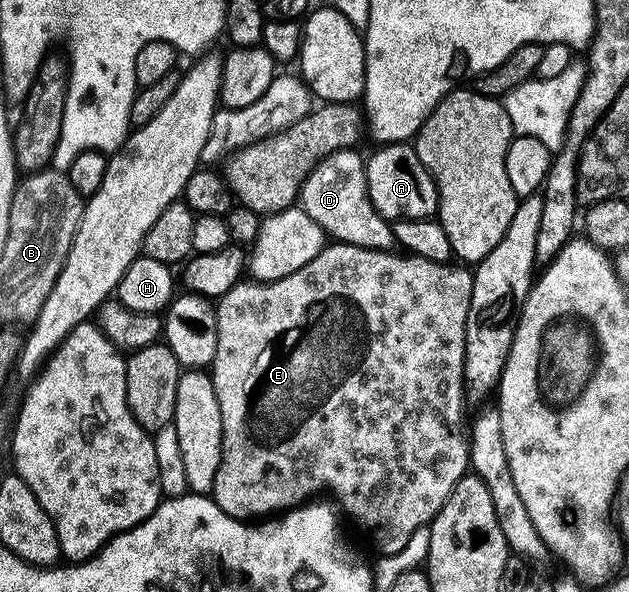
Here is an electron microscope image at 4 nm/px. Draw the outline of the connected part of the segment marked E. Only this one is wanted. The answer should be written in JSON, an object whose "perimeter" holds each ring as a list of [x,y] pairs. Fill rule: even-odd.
{"perimeter":[[[333,243],[333,244],[330,244],[330,245],[329,245],[329,246],[328,246],[328,247],[326,247],[326,249],[325,249],[325,250],[324,250],[324,251],[323,251],[323,252],[321,252],[321,253],[320,253],[320,255],[318,255],[318,257],[317,257],[317,258],[315,258],[315,260],[313,260],[313,261],[312,261],[312,262],[311,262],[311,263],[307,263],[307,267],[303,267],[303,271],[299,271],[299,272],[298,272],[298,273],[296,273],[296,274],[295,274],[295,275],[291,275],[291,276],[290,276],[290,277],[288,277],[288,278],[287,278],[287,279],[283,279],[283,280],[282,280],[282,281],[275,281],[275,282],[272,282],[272,283],[242,283],[242,284],[239,284],[239,285],[237,285],[237,286],[236,286],[236,287],[235,287],[235,288],[233,288],[233,290],[231,290],[231,291],[230,291],[230,292],[229,292],[229,294],[227,294],[227,295],[226,295],[226,296],[225,296],[225,297],[223,297],[223,298],[220,298],[220,300],[218,300],[218,301],[217,301],[217,302],[216,302],[216,305],[215,305],[215,308],[216,308],[216,310],[217,310],[217,322],[218,322],[218,323],[219,323],[219,351],[218,351],[218,352],[217,352],[217,354],[216,354],[216,355],[215,355],[215,359],[214,359],[214,360],[213,360],[213,364],[212,364],[212,366],[211,366],[211,376],[212,376],[212,379],[213,379],[213,386],[214,386],[214,387],[215,387],[215,391],[216,391],[216,392],[217,392],[217,398],[218,398],[218,399],[219,399],[219,407],[220,407],[220,408],[221,408],[221,410],[222,410],[222,411],[223,411],[223,459],[222,459],[222,460],[221,460],[221,462],[220,462],[220,463],[219,463],[219,475],[215,475],[215,487],[214,487],[214,488],[213,488],[213,491],[212,491],[212,494],[211,494],[211,497],[212,497],[212,500],[214,500],[214,501],[216,501],[216,503],[217,503],[217,506],[218,506],[218,507],[220,507],[220,509],[222,509],[222,511],[223,511],[223,512],[225,512],[225,513],[226,513],[226,514],[227,514],[227,515],[231,515],[231,516],[232,516],[232,517],[236,517],[236,518],[238,518],[238,519],[265,519],[265,518],[268,518],[268,517],[269,517],[269,516],[270,516],[270,515],[281,515],[281,514],[284,514],[284,513],[285,513],[285,512],[286,512],[286,511],[292,511],[292,510],[294,510],[294,509],[300,509],[300,508],[301,508],[301,506],[302,506],[302,505],[304,505],[304,504],[306,504],[306,503],[309,503],[309,502],[312,502],[312,501],[313,501],[313,500],[314,500],[314,499],[317,499],[317,498],[320,498],[320,497],[317,497],[317,496],[319,496],[319,495],[320,495],[320,493],[334,493],[334,495],[335,495],[335,496],[337,496],[337,501],[338,501],[338,502],[337,502],[337,501],[336,501],[336,504],[337,504],[337,505],[338,505],[338,506],[339,506],[339,509],[340,509],[340,512],[341,512],[341,513],[342,513],[342,514],[344,514],[344,516],[345,516],[345,513],[346,513],[346,515],[347,515],[347,516],[349,516],[349,517],[350,517],[350,519],[351,519],[351,520],[353,520],[353,521],[354,521],[354,523],[355,523],[355,524],[357,524],[357,525],[358,525],[358,527],[359,527],[359,528],[361,528],[361,529],[362,529],[362,531],[363,531],[363,532],[365,532],[365,533],[366,533],[366,535],[367,535],[367,536],[369,536],[369,537],[370,537],[370,539],[371,539],[371,540],[373,540],[373,545],[374,545],[374,547],[375,547],[375,548],[377,548],[377,549],[378,549],[378,551],[379,551],[379,553],[378,553],[378,554],[380,554],[380,556],[381,556],[381,557],[382,557],[382,558],[384,558],[384,557],[391,557],[391,556],[397,556],[397,555],[399,555],[399,554],[400,554],[400,553],[401,553],[401,552],[403,552],[403,551],[404,551],[404,548],[405,548],[405,547],[407,547],[407,543],[410,543],[410,541],[411,541],[411,537],[412,537],[412,535],[414,535],[414,533],[415,533],[415,531],[418,531],[418,530],[419,530],[419,529],[420,529],[420,528],[423,528],[423,527],[425,527],[425,526],[432,526],[432,524],[433,524],[433,520],[435,520],[435,518],[436,518],[436,517],[437,517],[437,516],[438,516],[438,515],[439,515],[439,511],[443,511],[443,507],[444,507],[444,506],[445,506],[445,504],[446,504],[446,503],[447,503],[447,499],[451,499],[451,495],[452,495],[452,494],[453,494],[453,492],[454,492],[454,491],[455,491],[455,487],[456,487],[456,486],[457,486],[457,485],[458,485],[458,483],[459,483],[459,482],[461,482],[461,481],[462,481],[462,479],[464,479],[464,478],[465,478],[465,476],[467,476],[467,474],[468,474],[468,473],[469,473],[469,472],[470,472],[470,469],[471,469],[471,466],[470,466],[470,438],[469,438],[469,437],[468,437],[468,436],[467,436],[467,421],[466,421],[466,425],[465,425],[465,409],[466,409],[466,410],[467,410],[467,398],[466,398],[466,395],[465,395],[465,352],[466,352],[466,351],[467,351],[467,315],[468,315],[468,314],[469,314],[469,312],[470,312],[470,311],[471,311],[471,291],[472,291],[472,290],[473,290],[473,273],[472,273],[472,272],[470,272],[470,270],[469,270],[469,269],[468,269],[468,268],[465,268],[465,267],[458,267],[458,268],[459,268],[459,269],[456,269],[456,267],[455,267],[455,266],[457,266],[457,265],[456,265],[456,264],[453,264],[453,263],[450,263],[450,264],[448,264],[448,265],[440,265],[440,264],[439,264],[439,263],[435,263],[435,262],[434,262],[434,261],[428,261],[428,260],[427,260],[427,259],[423,259],[423,258],[422,258],[422,257],[414,257],[414,256],[412,256],[412,255],[402,255],[402,254],[401,254],[401,253],[400,253],[400,252],[397,252],[397,251],[390,251],[390,252],[385,252],[385,251],[383,251],[383,250],[364,250],[364,249],[363,249],[363,247],[355,247],[355,246],[349,246],[349,245],[344,245],[344,244],[340,244],[340,243]],[[419,343],[423,343],[423,345],[425,345],[425,343],[429,343],[429,345],[431,345],[431,349],[433,349],[433,351],[425,351],[425,347],[423,347],[423,351],[421,351],[421,349],[419,349]],[[417,351],[421,351],[421,359],[405,359],[405,357],[409,357],[409,353],[413,353],[413,357],[415,357],[415,355],[417,355]],[[365,359],[369,359],[369,361],[403,361],[403,363],[401,363],[401,367],[399,367],[399,373],[401,373],[401,371],[403,371],[403,379],[399,379],[399,381],[395,381],[395,379],[393,379],[393,375],[385,375],[385,379],[383,379],[383,385],[385,385],[385,387],[377,387],[377,389],[383,389],[383,391],[341,391],[341,381],[345,381],[345,377],[347,377],[347,383],[351,383],[351,379],[349,379],[349,377],[351,377],[351,375],[353,375],[353,373],[355,373],[355,369],[357,369],[357,367],[359,367],[359,369],[361,369],[361,367],[363,367],[363,365],[373,365],[373,363],[369,363],[369,361],[367,361],[367,363],[365,363]],[[393,383],[401,383],[401,387],[399,387],[399,391],[391,391],[391,389],[393,389],[393,387],[391,387],[391,385],[393,385]]]}

